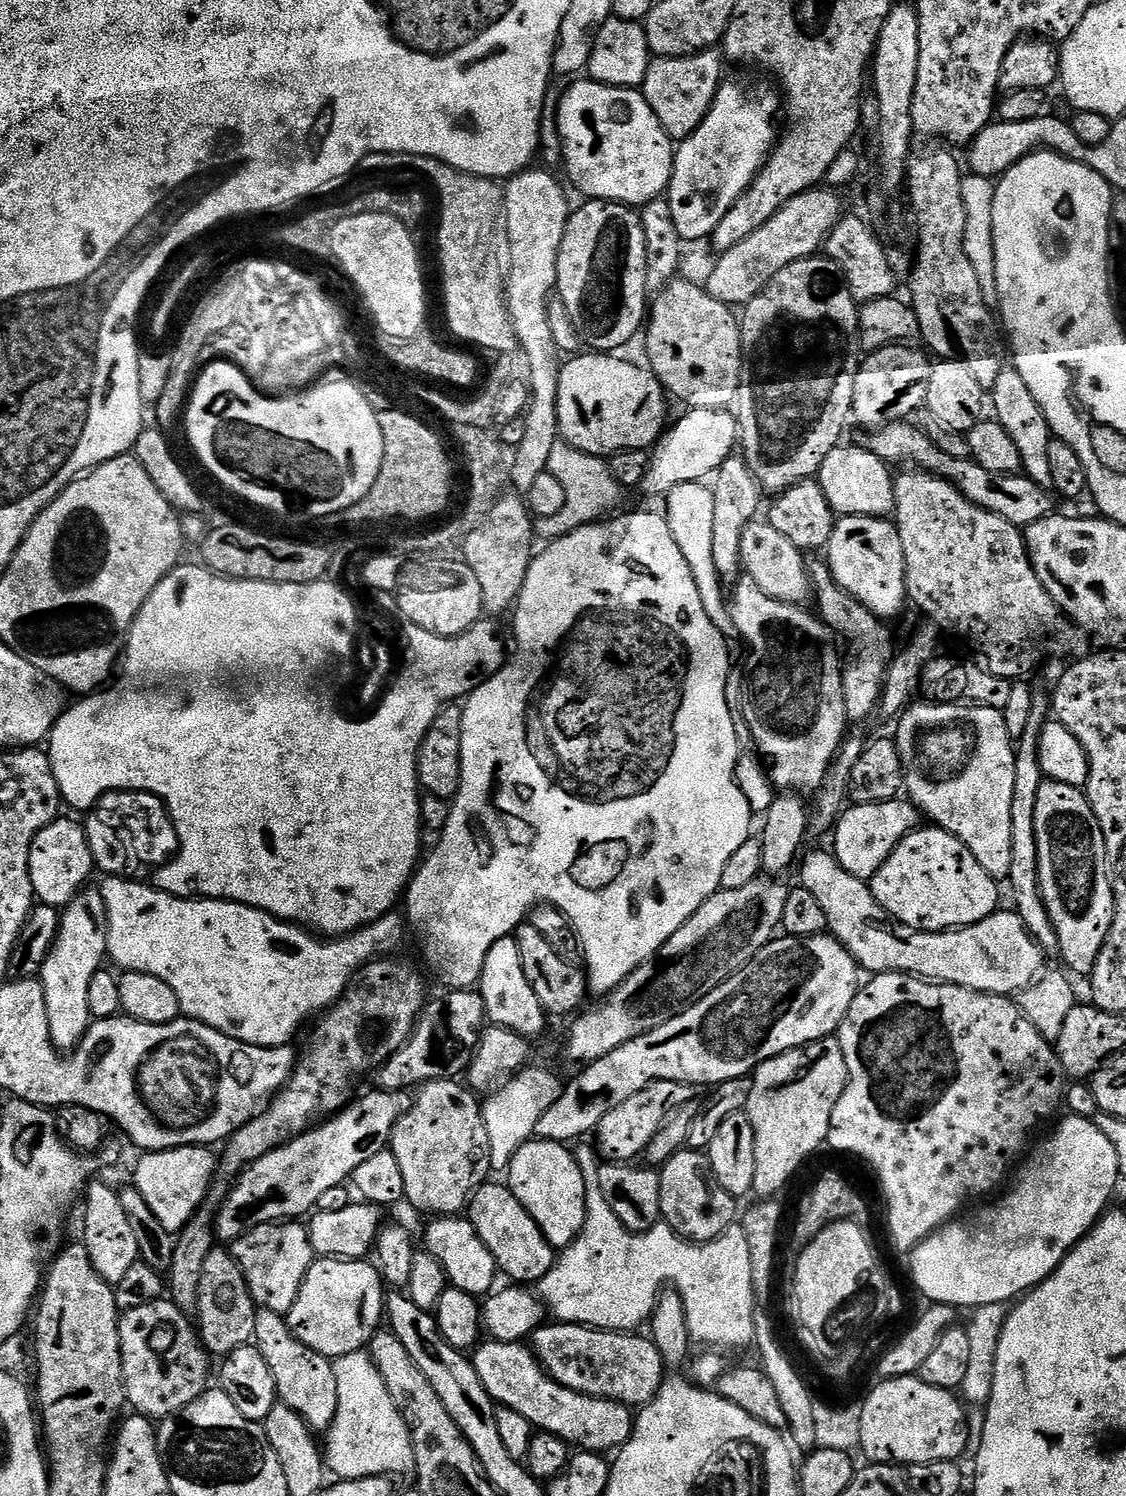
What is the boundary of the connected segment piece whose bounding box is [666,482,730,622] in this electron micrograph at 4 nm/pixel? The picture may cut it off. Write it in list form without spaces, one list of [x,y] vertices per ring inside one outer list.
[[[704,482],[679,484],[668,491],[666,503],[670,534],[674,534],[674,542],[678,542],[678,550],[682,550],[682,558],[686,558],[690,574],[694,574],[694,583],[698,586],[698,595],[702,598],[706,614],[717,622],[723,622],[727,616],[729,619],[726,592],[724,596],[725,585],[718,574],[718,566],[714,566],[714,494],[711,487]]]

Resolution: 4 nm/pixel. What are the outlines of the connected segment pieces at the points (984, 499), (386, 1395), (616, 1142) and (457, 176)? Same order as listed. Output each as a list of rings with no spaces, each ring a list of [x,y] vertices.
[[[911,422],[891,424],[873,431],[869,436],[872,437],[866,440],[866,447],[874,454],[878,454],[878,458],[882,458],[885,464],[915,466],[917,469],[932,473],[933,476],[949,480],[970,502],[1006,518],[1006,522],[1016,525],[1021,530],[1027,528],[1029,524],[1038,522],[1053,511],[1053,493],[1049,489],[1035,484],[1029,476],[990,474],[990,470],[982,470],[982,466],[978,466],[970,458],[967,460],[950,458],[950,454],[938,450],[938,446],[934,446],[934,442],[930,442],[928,435],[921,432]]]
[[[367,1351],[335,1357],[332,1365],[334,1378],[338,1382],[338,1412],[334,1414],[332,1425],[328,1428],[326,1439],[326,1468],[340,1480],[357,1480],[371,1476],[392,1476],[396,1472],[411,1473],[416,1466],[412,1439],[408,1426],[402,1419],[401,1409],[394,1406],[394,1398],[390,1398],[390,1390],[386,1390],[386,1382],[382,1374],[378,1374],[378,1366],[374,1366]]]
[[[654,1080],[642,1090],[638,1090],[638,1094],[626,1098],[626,1102],[614,1106],[614,1110],[610,1110],[606,1118],[602,1118],[594,1133],[594,1144],[599,1155],[608,1162],[632,1162],[635,1161],[635,1156],[643,1157],[654,1134],[658,1134],[658,1130],[668,1121],[669,1116],[693,1103],[692,1092],[694,1088],[691,1084]]]
[[[378,152],[375,155],[367,156],[364,159],[363,167],[367,168],[413,168],[416,172],[421,172],[424,176],[429,176],[436,183],[436,188],[440,191],[440,268],[444,271],[444,316],[448,319],[448,328],[460,340],[465,340],[468,344],[477,344],[480,348],[489,348],[495,354],[512,354],[517,351],[518,341],[516,331],[512,325],[512,316],[508,312],[508,301],[506,299],[506,269],[508,259],[512,257],[508,246],[508,230],[504,222],[504,194],[501,185],[495,179],[486,176],[471,176],[465,172],[460,172],[456,168],[451,168],[449,164],[443,164],[441,160],[435,160],[433,156],[415,156],[414,154],[402,154],[400,152]]]

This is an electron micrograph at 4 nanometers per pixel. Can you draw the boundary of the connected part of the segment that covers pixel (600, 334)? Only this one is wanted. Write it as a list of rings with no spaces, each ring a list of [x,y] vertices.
[[[585,199],[583,203],[568,218],[566,234],[558,250],[555,291],[566,306],[581,341],[587,347],[589,344],[593,353],[616,354],[636,335],[639,337],[646,324],[646,309],[650,304],[646,282],[646,234],[635,207],[616,204],[613,200]]]

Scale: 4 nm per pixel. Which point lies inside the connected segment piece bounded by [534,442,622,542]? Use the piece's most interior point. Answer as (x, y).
(591, 490)

